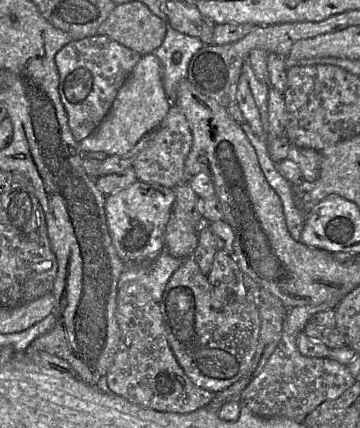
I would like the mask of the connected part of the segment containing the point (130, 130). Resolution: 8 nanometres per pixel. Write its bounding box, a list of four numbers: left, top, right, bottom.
[79,53,171,156]

